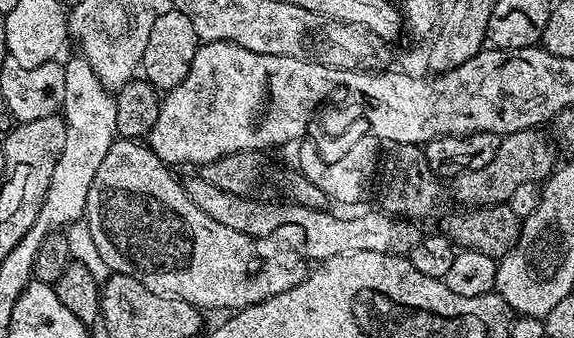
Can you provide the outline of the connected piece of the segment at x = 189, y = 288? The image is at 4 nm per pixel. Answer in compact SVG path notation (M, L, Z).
M117 138L110 150L106 150L106 158L102 158L102 166L98 166L94 182L90 182L82 220L88 225L90 238L94 238L94 246L98 246L98 254L102 254L102 262L106 262L109 270L142 282L142 286L154 294L190 302L201 310L239 310L254 306L266 298L274 298L274 294L282 294L282 290L290 290L290 286L298 286L298 282L304 280L306 267L300 251L303 248L305 251L306 241L298 226L278 226L278 230L269 236L255 238L230 230L230 226L214 222L206 210L198 210L195 202L188 197L187 187L179 184L172 172L175 171L139 139Z

